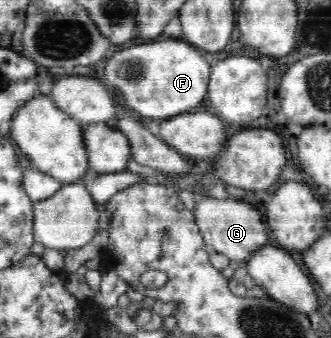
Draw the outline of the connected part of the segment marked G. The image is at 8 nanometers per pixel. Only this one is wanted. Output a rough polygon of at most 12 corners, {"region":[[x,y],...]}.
{"region":[[196,195],[207,246],[240,265],[273,241],[259,209]]}

